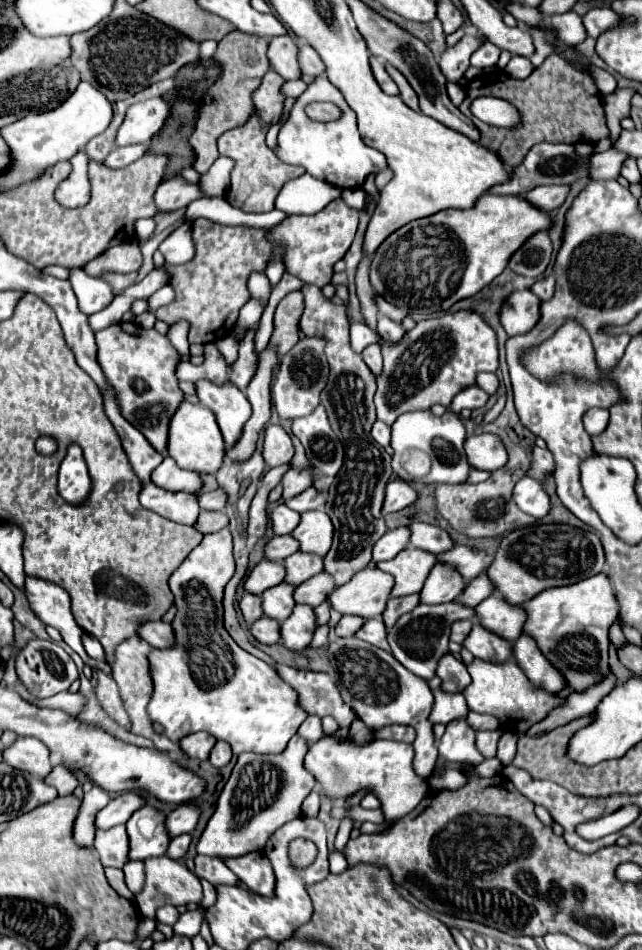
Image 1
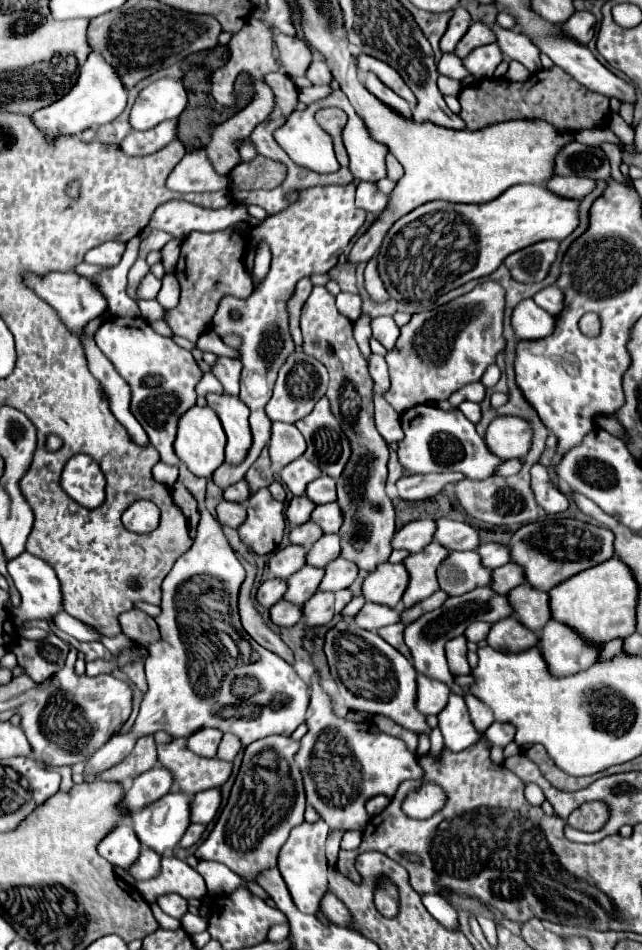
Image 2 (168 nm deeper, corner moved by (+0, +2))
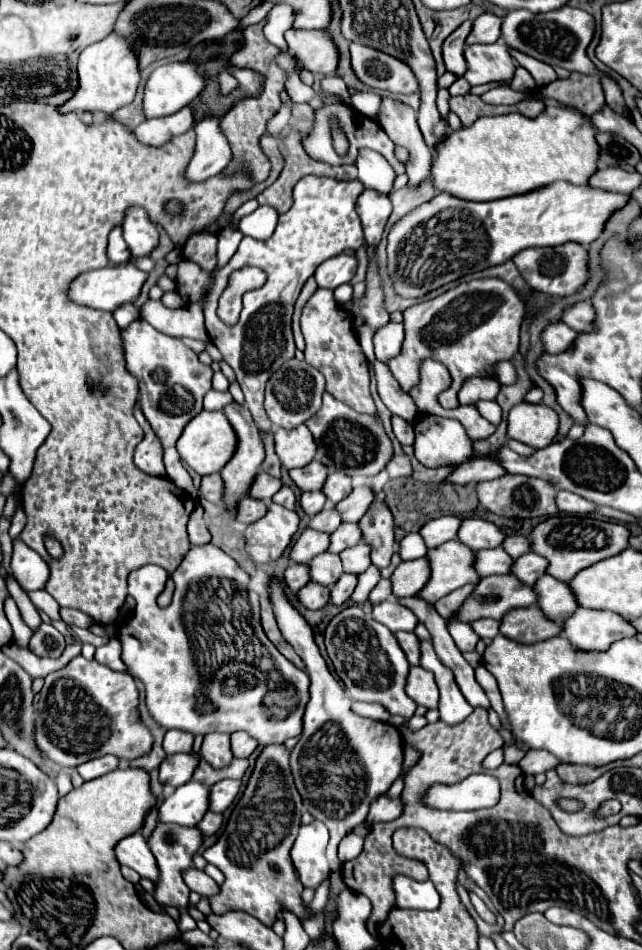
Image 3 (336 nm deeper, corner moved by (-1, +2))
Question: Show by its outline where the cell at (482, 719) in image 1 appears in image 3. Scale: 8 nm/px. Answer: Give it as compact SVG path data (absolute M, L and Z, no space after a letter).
M490 575L484 577L476 591L464 601L454 619L472 621L480 615L492 615L492 619L502 619L510 609L532 607L538 603L538 593L534 587L522 583L516 575Z

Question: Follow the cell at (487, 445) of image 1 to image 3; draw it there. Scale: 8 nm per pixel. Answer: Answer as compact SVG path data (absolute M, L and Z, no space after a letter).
M518 403L508 415L508 437L532 445L534 449L548 447L558 435L560 417L548 405Z

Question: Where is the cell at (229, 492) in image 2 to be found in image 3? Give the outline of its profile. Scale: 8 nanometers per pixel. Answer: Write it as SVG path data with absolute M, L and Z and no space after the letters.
M260 473L256 477L256 481L252 483L252 489L250 489L250 497L256 497L256 499L262 499L262 501L270 501L274 497L274 493L278 493L282 489L282 481L268 475L268 473Z

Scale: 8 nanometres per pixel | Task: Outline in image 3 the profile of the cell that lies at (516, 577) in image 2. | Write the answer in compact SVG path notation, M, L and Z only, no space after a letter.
M530 551L528 555L522 555L516 559L516 567L512 567L512 573L518 579L524 579L524 583L534 585L546 573L546 567L548 567L548 561L542 555Z

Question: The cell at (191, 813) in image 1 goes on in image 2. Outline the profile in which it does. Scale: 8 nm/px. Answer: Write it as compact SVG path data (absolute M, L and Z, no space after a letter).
M217 787L195 793L195 797L191 799L191 815L189 815L191 823L207 825L215 817L219 803L221 803L221 791Z

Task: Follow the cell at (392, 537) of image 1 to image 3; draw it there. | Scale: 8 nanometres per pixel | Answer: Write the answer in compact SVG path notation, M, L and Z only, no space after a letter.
M452 515L438 517L438 519L430 521L430 523L426 523L420 529L420 535L424 537L428 549L434 549L434 547L440 547L442 543L446 543L450 539L456 539L460 523L462 523L460 517L452 517Z

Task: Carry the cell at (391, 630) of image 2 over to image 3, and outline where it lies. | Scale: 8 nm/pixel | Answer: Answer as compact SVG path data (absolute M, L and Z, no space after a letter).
M398 631L396 639L398 639L402 651L406 653L410 665L418 665L420 663L420 647L418 647L420 641L418 641L418 637L414 633L408 633L408 631Z

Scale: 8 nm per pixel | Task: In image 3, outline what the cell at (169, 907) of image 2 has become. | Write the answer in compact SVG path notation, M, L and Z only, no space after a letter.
M160 821L156 823L156 829L152 831L148 845L158 861L158 867L160 867L160 881L158 881L156 891L154 891L154 897L160 905L172 905L180 911L184 911L188 907L190 889L184 883L182 873L192 867L192 857L198 853L202 841L204 841L204 835L198 827L182 827L176 823L160 823Z

